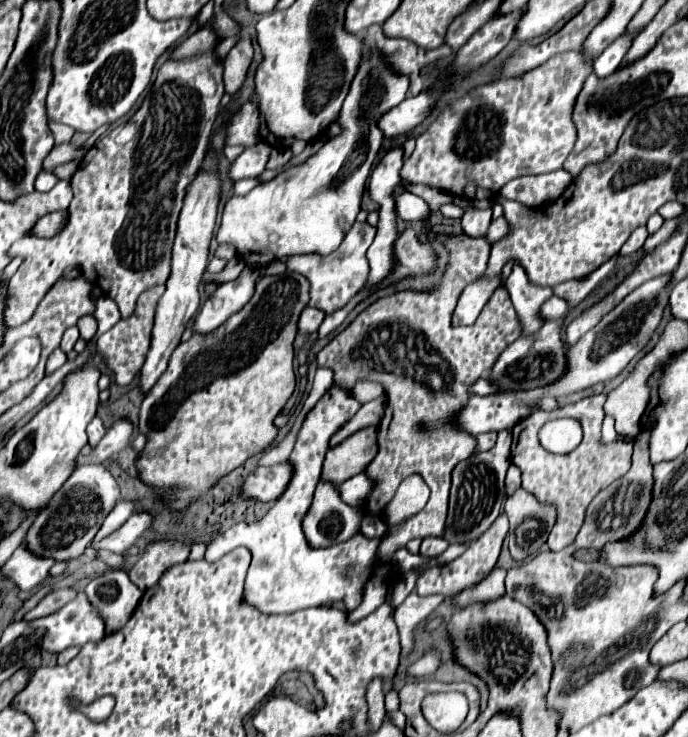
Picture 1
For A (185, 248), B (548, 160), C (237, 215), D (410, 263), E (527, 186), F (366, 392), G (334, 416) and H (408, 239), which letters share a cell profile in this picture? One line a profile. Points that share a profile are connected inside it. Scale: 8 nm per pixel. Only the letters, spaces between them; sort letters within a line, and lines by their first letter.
A
B
C
D H
E
F
G

